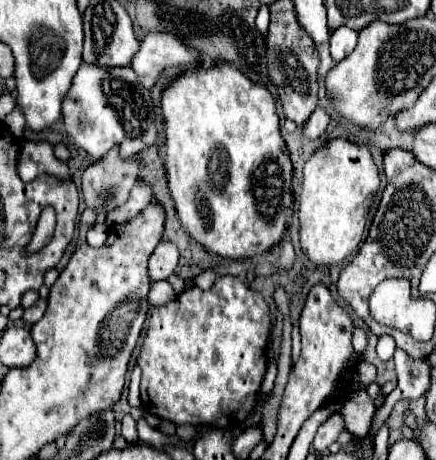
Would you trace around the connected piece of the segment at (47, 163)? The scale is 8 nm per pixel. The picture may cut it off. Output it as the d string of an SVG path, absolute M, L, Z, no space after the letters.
M29 142L21 144L21 160L19 160L19 176L23 182L31 182L37 176L53 176L59 180L71 180L69 166L55 158L53 146L47 142Z

